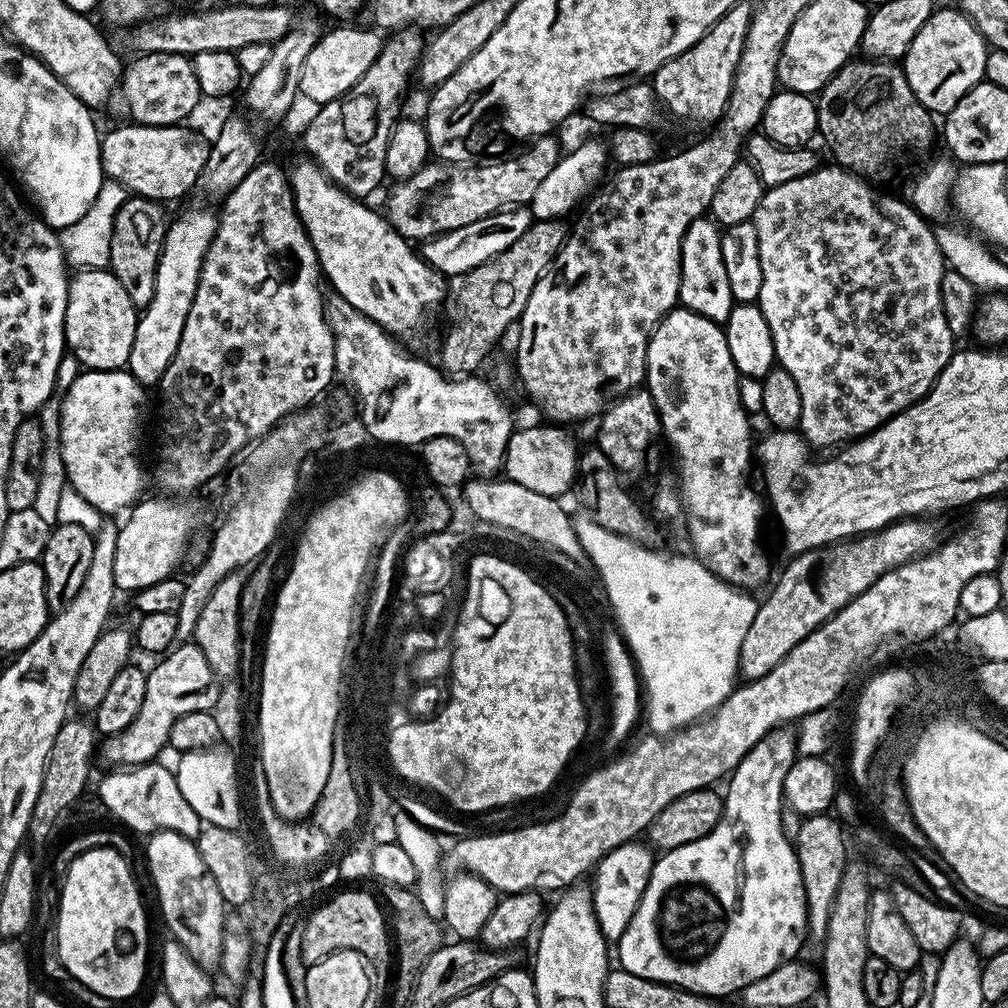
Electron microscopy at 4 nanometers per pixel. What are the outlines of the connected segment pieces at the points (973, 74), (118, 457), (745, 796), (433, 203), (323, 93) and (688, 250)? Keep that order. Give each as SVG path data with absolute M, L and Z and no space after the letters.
M952 8L933 11L922 30L918 30L914 42L910 42L910 50L902 61L910 90L914 90L918 102L933 114L947 114L954 110L960 99L984 80L990 51L980 31L963 12Z
M91 370L81 371L81 376L76 376L72 380L72 385L68 388L68 393L62 396L60 400L60 430L58 439L60 439L60 460L64 463L64 472L68 475L67 483L71 485L78 494L86 498L87 502L98 509L103 514L109 512L123 513L131 509L133 505L141 499L140 491L144 488L144 468L140 465L140 407L144 404L145 385L139 384L132 377L132 373L127 370L117 370L115 372L93 372Z
M781 726L773 728L772 731L767 732L758 743L753 746L752 749L745 754L742 758L742 762L738 762L738 766L727 777L726 785L728 784L728 793L723 793L722 799L724 801L724 813L722 818L718 822L718 826L714 826L714 830L710 830L710 834L706 834L702 838L698 838L698 842L686 842L686 846L678 846L674 850L663 853L653 863L652 873L650 878L646 882L646 890L642 894L642 902L638 902L638 910L634 910L634 918L630 918L630 926L626 926L626 930L622 934L622 938L618 941L618 948L620 948L620 960L618 960L619 967L624 968L630 974L638 974L638 978L650 978L654 982L662 982L663 984L669 984L675 988L685 988L691 992L696 992L699 996L711 996L713 998L725 998L733 992L733 994L739 993L746 986L750 986L750 982L758 982L758 978L766 978L766 974L770 974L770 970L774 970L778 966L782 966L787 960L797 959L801 954L800 947L806 944L806 937L808 934L808 907L806 906L806 894L804 893L804 887L802 886L802 874L800 873L800 867L798 866L798 858L796 857L796 849L793 841L784 833L784 827L782 826L782 810L786 807L784 803L784 779L786 774L790 770L790 766L798 759L798 736L795 731L791 732L791 727Z
M555 135L539 137L527 145L521 156L513 160L500 158L495 162L480 162L475 166L449 166L429 162L408 180L399 181L388 196L386 215L409 242L427 242L441 232L453 232L470 222L494 215L513 206L531 205L538 186L560 161L562 147Z
M336 28L321 35L310 54L306 54L306 62L300 71L300 96L303 99L313 100L313 105L319 106L347 97L354 82L374 66L382 47L381 33L368 28Z
M711 218L694 221L682 238L680 255L680 298L683 307L710 318L718 325L728 323L734 307L730 294L730 281L726 278L726 265L722 262L722 242L720 241L721 225Z

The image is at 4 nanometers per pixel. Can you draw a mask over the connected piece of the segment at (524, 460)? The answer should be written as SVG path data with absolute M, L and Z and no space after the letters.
M543 423L537 428L517 427L513 431L505 456L506 476L507 479L518 482L518 486L526 486L526 490L560 498L563 497L563 492L568 492L571 488L573 491L577 483L578 473L581 471L581 453L578 448L576 452L576 444L572 441L571 434L560 429L563 427Z

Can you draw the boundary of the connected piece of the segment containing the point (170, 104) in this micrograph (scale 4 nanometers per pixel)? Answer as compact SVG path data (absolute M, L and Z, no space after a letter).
M145 52L135 57L132 65L123 69L118 96L128 111L127 119L150 126L183 125L184 120L202 102L202 95L189 57L182 54Z

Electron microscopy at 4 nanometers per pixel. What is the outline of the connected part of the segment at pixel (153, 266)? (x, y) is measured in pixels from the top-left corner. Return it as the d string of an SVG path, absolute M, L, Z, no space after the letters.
M128 198L120 208L113 226L113 241L110 242L110 271L122 282L130 302L142 310L154 298L158 262L164 249L170 216L164 213L165 205L154 200Z

